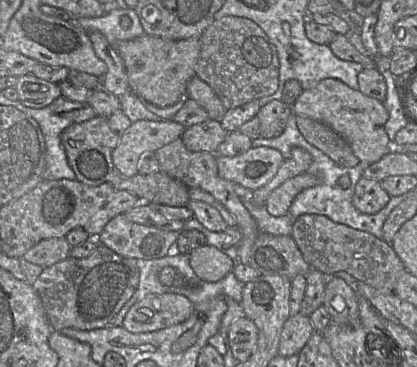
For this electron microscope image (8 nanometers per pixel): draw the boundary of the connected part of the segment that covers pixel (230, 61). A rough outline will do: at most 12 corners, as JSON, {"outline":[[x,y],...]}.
{"outline":[[215,19],[195,75],[227,110],[275,93],[276,47],[249,19]]}

